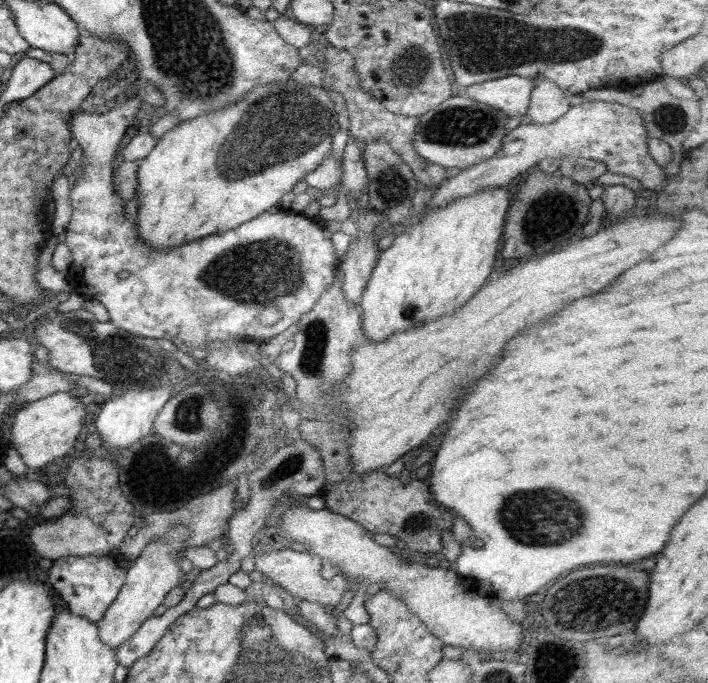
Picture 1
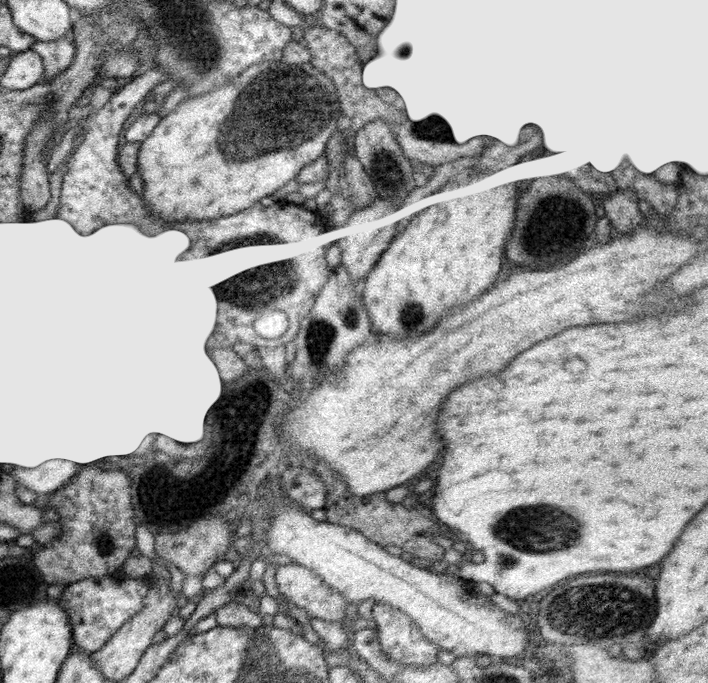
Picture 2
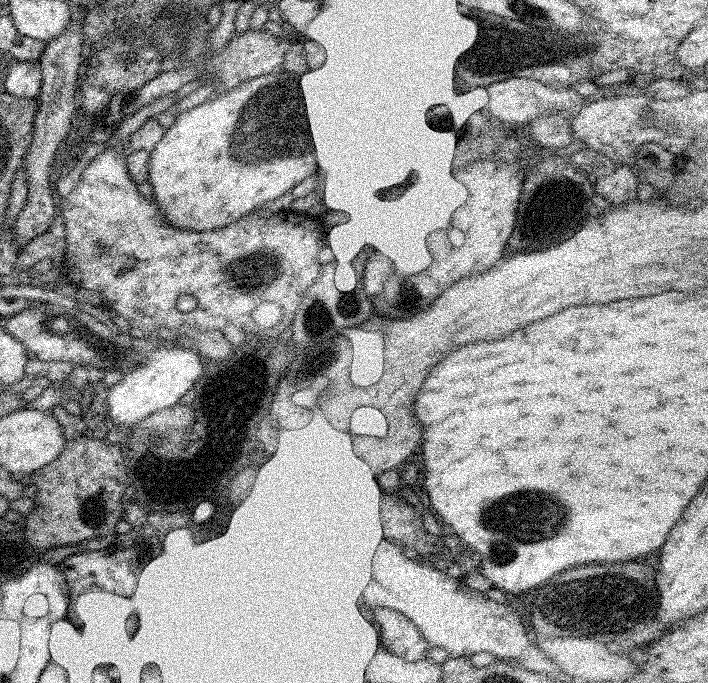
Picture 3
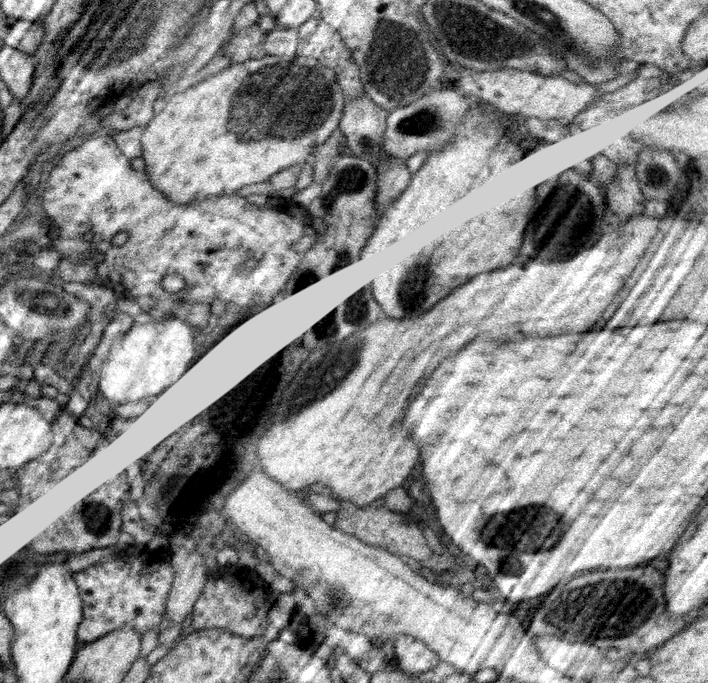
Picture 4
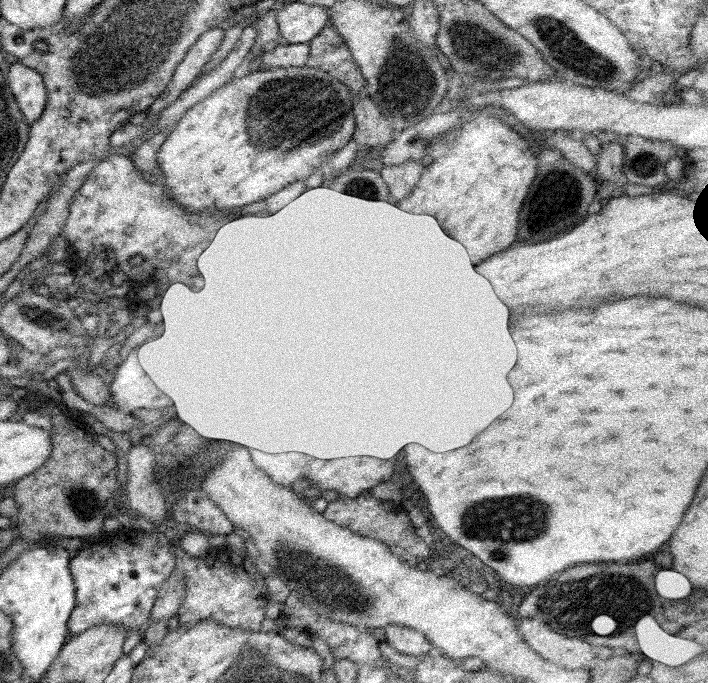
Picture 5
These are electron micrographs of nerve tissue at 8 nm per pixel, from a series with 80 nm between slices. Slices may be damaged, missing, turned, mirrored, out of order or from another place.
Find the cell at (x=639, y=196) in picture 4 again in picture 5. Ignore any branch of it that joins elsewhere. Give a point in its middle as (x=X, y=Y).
(x=609, y=166)

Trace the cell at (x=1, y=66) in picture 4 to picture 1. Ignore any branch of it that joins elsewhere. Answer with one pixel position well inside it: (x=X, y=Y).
(x=30, y=75)

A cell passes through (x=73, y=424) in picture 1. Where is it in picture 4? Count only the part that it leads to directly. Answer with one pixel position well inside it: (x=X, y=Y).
(x=11, y=435)

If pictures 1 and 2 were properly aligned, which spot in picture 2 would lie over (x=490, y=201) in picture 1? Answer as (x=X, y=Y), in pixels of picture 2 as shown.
(x=491, y=206)

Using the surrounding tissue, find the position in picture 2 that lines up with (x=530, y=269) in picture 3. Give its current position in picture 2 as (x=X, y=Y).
(x=535, y=285)

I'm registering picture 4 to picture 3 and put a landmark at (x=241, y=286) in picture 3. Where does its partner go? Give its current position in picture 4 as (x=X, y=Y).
(x=228, y=267)

